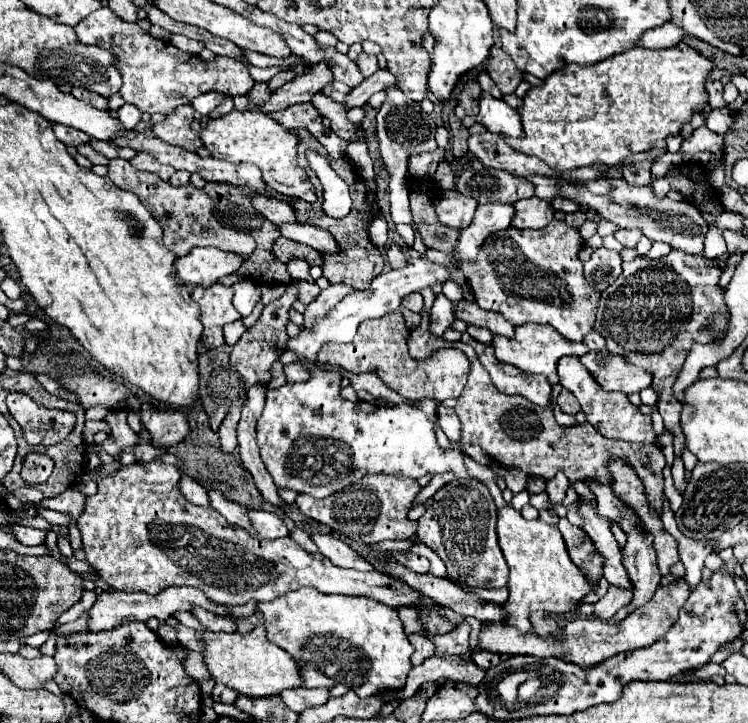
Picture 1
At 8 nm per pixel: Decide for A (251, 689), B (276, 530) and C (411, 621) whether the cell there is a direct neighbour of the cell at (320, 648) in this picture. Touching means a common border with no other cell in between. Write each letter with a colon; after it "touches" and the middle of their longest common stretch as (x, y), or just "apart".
A: touches (285, 651)
B: apart
C: touches (402, 623)

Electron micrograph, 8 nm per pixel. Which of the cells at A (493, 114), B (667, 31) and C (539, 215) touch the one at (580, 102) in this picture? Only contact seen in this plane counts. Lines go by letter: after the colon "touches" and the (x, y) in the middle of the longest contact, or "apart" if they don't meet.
A: touches (522, 128)
B: touches (658, 49)
C: apart

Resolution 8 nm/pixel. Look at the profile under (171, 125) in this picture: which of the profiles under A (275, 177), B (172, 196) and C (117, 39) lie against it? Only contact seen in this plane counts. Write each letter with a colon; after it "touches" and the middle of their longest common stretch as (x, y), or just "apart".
A: touches (201, 139)
B: apart
C: touches (177, 108)

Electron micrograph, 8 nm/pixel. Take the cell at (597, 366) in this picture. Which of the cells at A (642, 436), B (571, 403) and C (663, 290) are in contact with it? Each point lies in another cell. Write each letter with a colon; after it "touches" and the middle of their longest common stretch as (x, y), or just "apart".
A: touches (597, 381)
B: apart
C: touches (631, 363)

